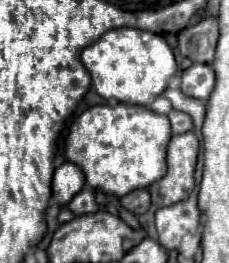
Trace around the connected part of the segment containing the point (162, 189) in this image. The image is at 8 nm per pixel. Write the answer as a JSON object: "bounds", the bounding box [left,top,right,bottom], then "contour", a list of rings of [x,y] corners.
{"bounds":[149,133,199,207],"contour":[[[193,133],[175,135],[167,149],[167,175],[149,187],[153,205],[167,207],[185,201],[195,187],[195,163],[199,141]]]}

